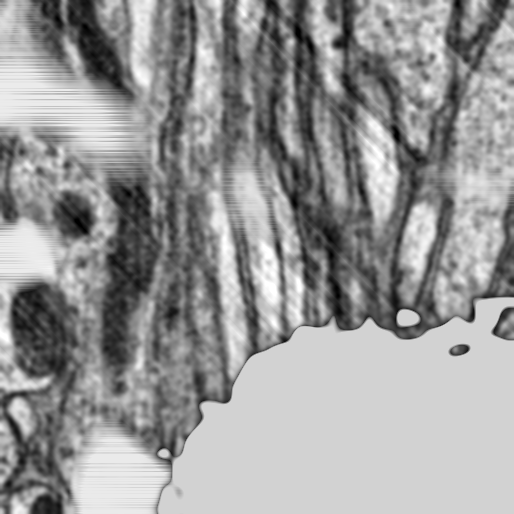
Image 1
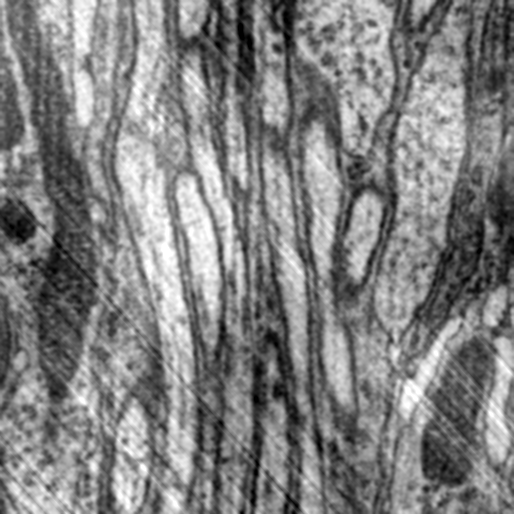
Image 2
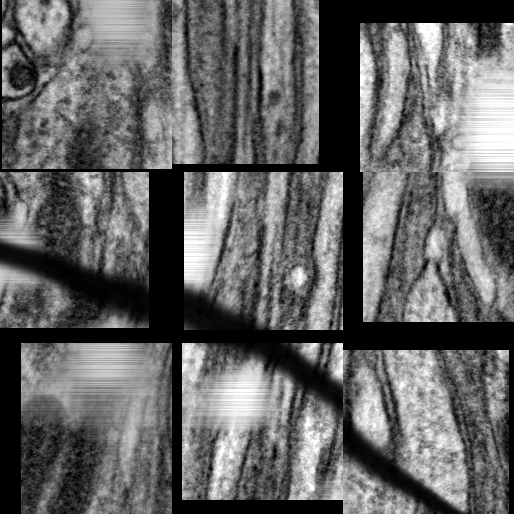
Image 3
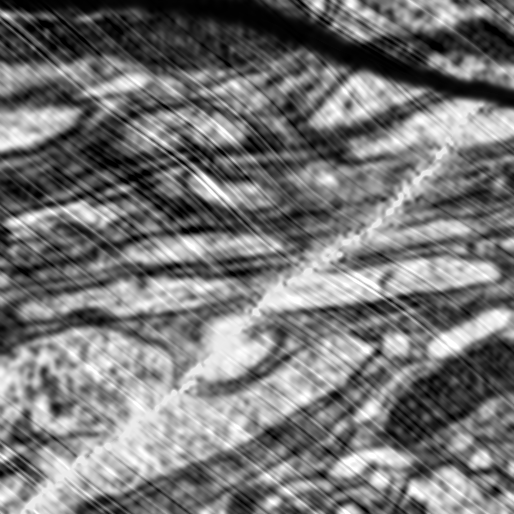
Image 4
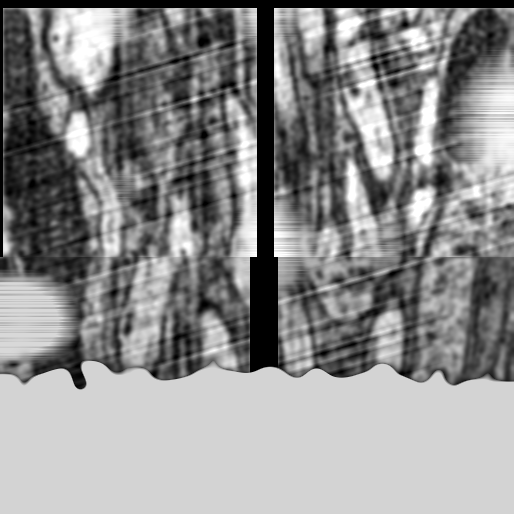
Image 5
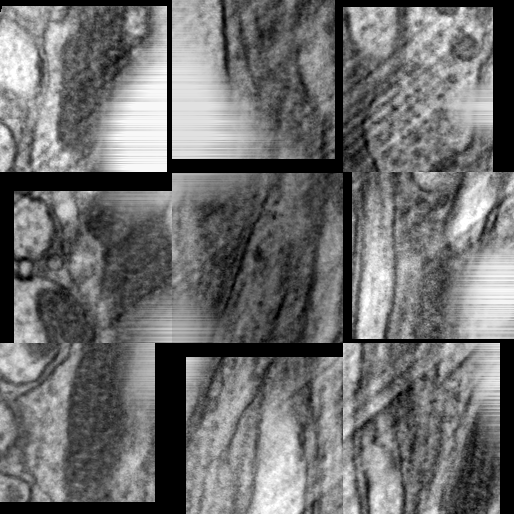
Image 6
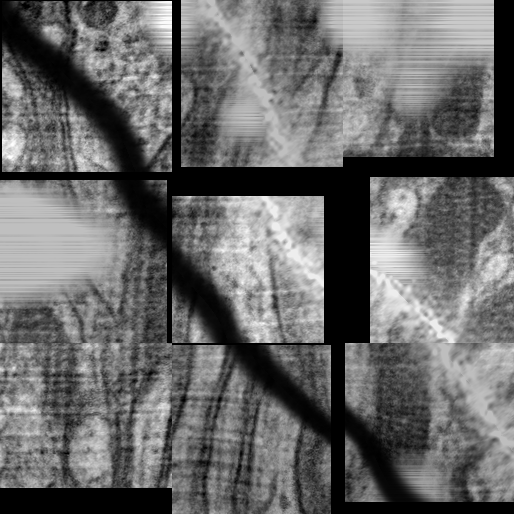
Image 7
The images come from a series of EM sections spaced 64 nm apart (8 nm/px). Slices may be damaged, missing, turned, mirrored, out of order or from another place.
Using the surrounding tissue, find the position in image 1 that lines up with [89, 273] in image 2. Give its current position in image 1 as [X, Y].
[148, 268]

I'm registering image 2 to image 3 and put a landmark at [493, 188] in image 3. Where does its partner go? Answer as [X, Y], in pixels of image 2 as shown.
[446, 403]

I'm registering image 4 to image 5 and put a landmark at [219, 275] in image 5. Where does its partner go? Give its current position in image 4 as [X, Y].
[337, 200]

